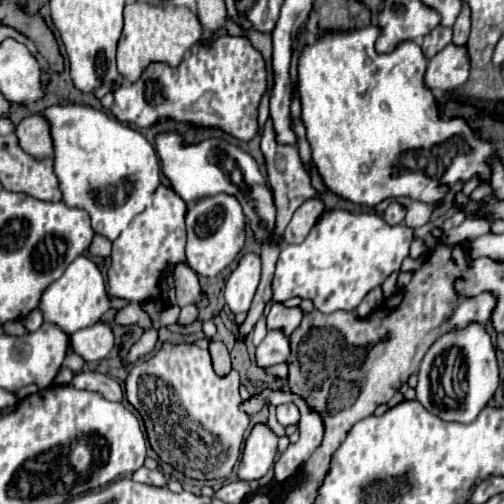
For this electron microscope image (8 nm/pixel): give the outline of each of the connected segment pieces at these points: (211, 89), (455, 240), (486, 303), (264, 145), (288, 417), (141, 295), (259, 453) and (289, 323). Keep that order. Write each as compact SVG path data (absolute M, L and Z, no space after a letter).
M219 37L213 45L199 47L193 55L181 61L179 67L171 69L163 63L153 63L141 75L137 83L123 83L113 91L115 101L111 105L111 113L117 121L133 123L137 127L149 127L161 119L173 121L189 121L201 127L219 127L241 141L249 141L257 133L257 107L267 91L267 73L263 55L245 39L245 37Z
M468 217L459 226L451 228L449 232L444 232L441 242L450 245L461 244L468 239L475 240L490 231L490 224L487 221Z
M479 293L475 297L467 297L457 305L455 313L451 315L449 329L461 329L471 321L485 323L485 321L489 321L493 309L495 309L495 295L493 293Z
M267 119L265 123L265 129L263 129L263 135L261 135L261 151L263 151L263 157L265 157L265 163L267 163L267 181L273 189L273 197L275 197L275 205L277 205L277 219L275 219L275 233L279 233L279 237L283 235L287 223L291 221L295 209L315 197L315 199L321 199L321 195L311 187L311 181L309 181L309 175L301 163L301 157L299 157L299 151L295 145L279 145L275 141L275 129L271 125L271 119Z
M295 403L279 405L279 407L277 407L277 421L279 421L283 427L297 425L297 423L299 423L299 409L297 409L297 405L295 405Z
M159 185L159 189L155 189L153 193L153 205L149 209L145 209L143 213L139 213L129 227L113 241L113 249L111 249L111 265L107 269L107 293L109 297L115 299L123 299L127 301L125 307L121 307L115 313L115 323L119 327L141 327L141 329L151 329L153 321L151 317L143 311L143 305L149 301L159 301L161 299L161 277L165 273L165 269L169 265L179 265L185 263L185 213L187 213L187 205L185 201L169 187Z
M255 425L245 441L237 477L241 481L261 479L273 467L275 455L277 455L277 437L269 431L267 425Z
M273 301L271 311L269 311L269 315L267 315L267 329L269 329L269 331L271 331L271 329L281 329L283 333L291 335L293 329L299 327L301 317L303 317L301 307L285 307L283 303Z

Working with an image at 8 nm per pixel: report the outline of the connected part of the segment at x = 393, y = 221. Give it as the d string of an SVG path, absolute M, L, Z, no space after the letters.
M391 201L389 207L387 207L385 213L383 213L383 219L385 219L389 225L399 225L399 223L403 223L405 215L407 215L407 207L401 205L399 201Z

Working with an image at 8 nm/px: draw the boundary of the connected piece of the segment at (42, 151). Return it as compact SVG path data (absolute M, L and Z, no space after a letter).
M27 115L19 127L15 129L21 149L35 157L35 159L45 159L53 155L53 141L49 135L49 125L41 115Z

